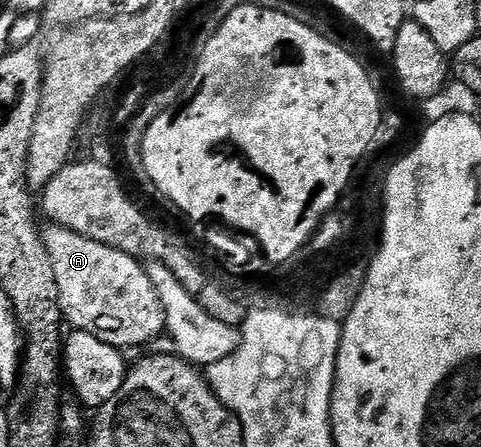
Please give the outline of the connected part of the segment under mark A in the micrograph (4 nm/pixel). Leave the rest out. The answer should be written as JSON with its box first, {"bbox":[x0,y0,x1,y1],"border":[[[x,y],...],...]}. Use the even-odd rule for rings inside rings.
{"bbox":[42,223,166,351],"border":[[[50,223],[42,229],[44,247],[48,251],[48,259],[52,259],[52,271],[56,271],[56,287],[58,288],[58,306],[67,326],[77,332],[96,335],[104,343],[114,346],[119,351],[127,351],[133,345],[146,345],[158,336],[163,336],[166,327],[166,316],[160,303],[160,295],[156,287],[152,287],[143,262],[136,257],[129,257],[116,247],[108,247],[104,243],[96,243],[96,239],[88,239],[76,231],[68,231],[64,227]]]}

